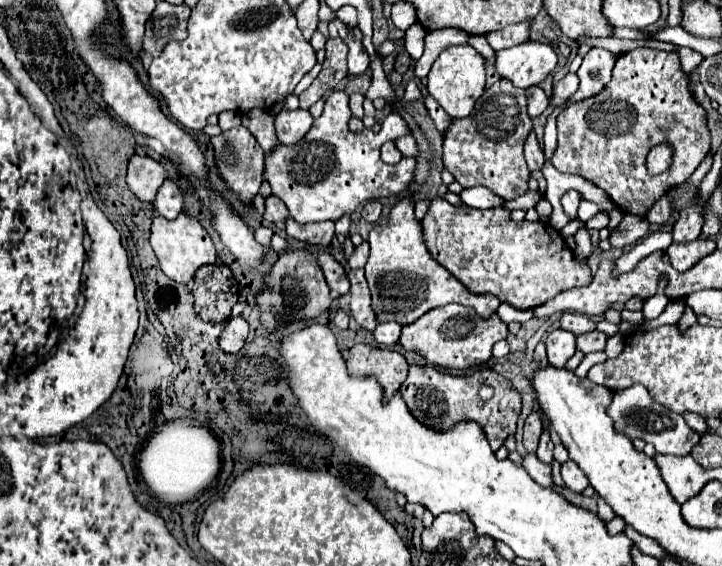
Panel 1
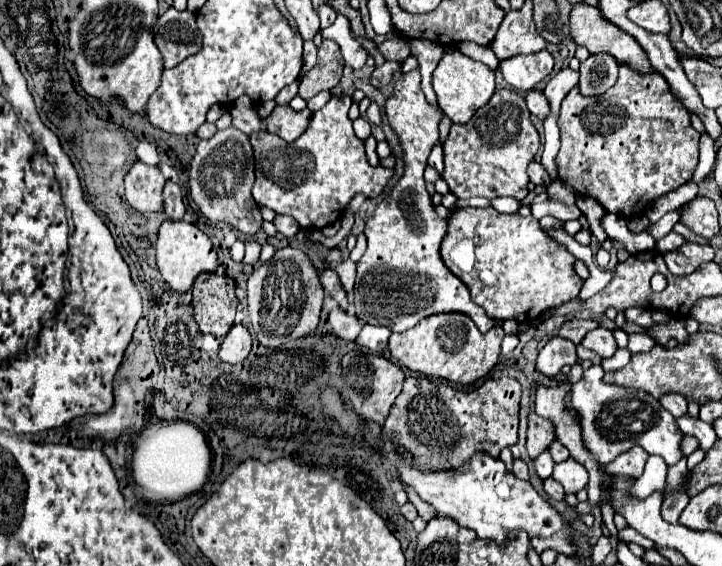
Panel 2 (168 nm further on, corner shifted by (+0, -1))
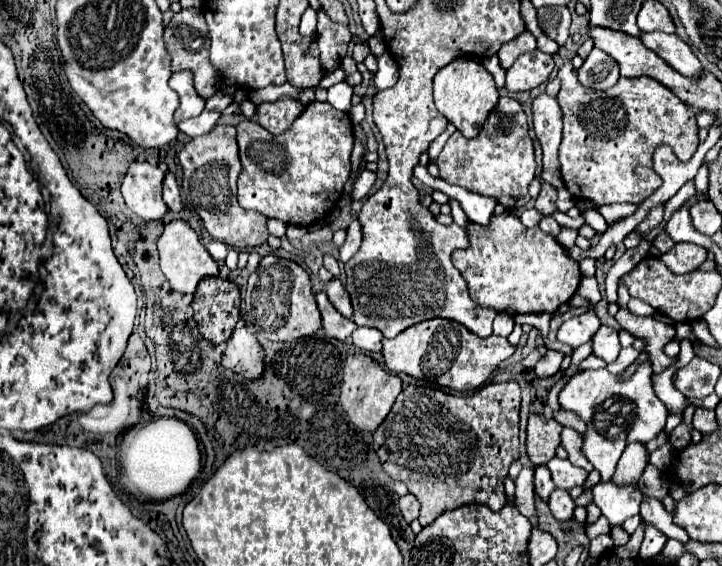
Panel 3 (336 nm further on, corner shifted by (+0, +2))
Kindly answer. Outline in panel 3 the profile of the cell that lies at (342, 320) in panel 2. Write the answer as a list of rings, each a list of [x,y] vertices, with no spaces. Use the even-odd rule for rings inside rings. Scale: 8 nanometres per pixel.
[[[324,292],[316,294],[316,302],[318,302],[318,308],[320,308],[320,314],[322,314],[322,328],[328,336],[336,338],[336,340],[342,340],[346,344],[352,342],[352,332],[358,328],[350,318],[344,318],[340,312],[336,312],[336,308],[330,304],[328,296]]]

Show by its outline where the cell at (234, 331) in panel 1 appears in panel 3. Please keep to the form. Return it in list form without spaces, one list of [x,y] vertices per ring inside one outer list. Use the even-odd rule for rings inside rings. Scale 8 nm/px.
[[[234,328],[226,344],[226,352],[222,354],[222,364],[226,368],[242,374],[244,378],[256,378],[262,374],[264,350],[246,328]]]

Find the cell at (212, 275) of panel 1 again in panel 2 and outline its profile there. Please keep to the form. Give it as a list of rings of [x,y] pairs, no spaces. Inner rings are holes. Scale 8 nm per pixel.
[[[204,273],[196,277],[192,287],[192,307],[202,333],[210,333],[218,339],[226,337],[234,325],[238,305],[234,289],[234,279],[228,275]]]

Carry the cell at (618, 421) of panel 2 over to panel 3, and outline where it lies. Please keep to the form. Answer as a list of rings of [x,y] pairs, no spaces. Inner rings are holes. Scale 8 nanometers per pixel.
[[[642,364],[638,372],[624,382],[614,382],[614,374],[608,370],[582,370],[560,390],[560,406],[568,412],[576,412],[584,420],[586,432],[582,452],[606,482],[612,478],[624,448],[632,442],[646,444],[654,440],[668,420],[668,410],[652,388],[650,364]]]

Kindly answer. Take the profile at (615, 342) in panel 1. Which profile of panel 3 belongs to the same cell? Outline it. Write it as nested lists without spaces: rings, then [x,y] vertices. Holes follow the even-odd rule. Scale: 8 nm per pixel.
[[[622,348],[622,352],[620,352],[620,356],[612,362],[612,364],[608,364],[606,366],[606,370],[608,372],[612,372],[612,374],[618,374],[618,372],[622,372],[622,370],[626,370],[634,360],[636,360],[636,356],[638,356],[640,352],[636,350],[636,348]]]

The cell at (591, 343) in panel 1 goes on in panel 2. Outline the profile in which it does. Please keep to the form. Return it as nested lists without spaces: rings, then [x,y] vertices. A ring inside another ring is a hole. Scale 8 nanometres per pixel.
[[[598,327],[598,329],[590,331],[590,333],[584,337],[582,345],[584,345],[586,349],[598,353],[600,357],[612,357],[614,351],[618,349],[612,331],[606,329],[606,327]]]

